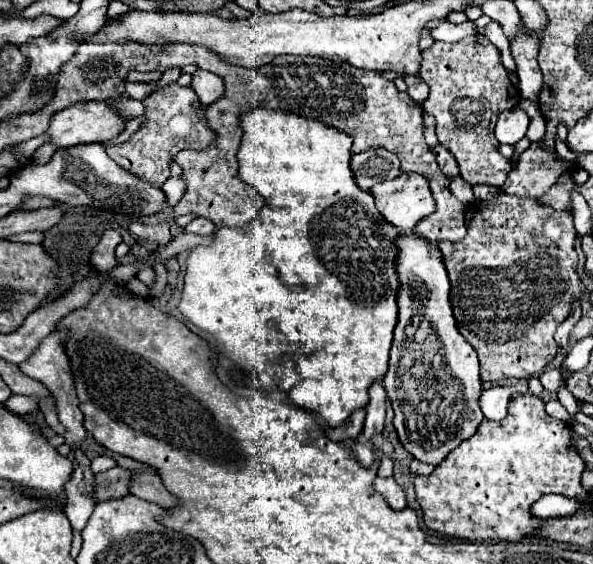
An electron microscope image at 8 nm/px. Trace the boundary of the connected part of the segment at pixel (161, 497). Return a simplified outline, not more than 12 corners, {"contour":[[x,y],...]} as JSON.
{"contour":[[150,471],[134,473],[132,495],[164,509],[180,505]]}

